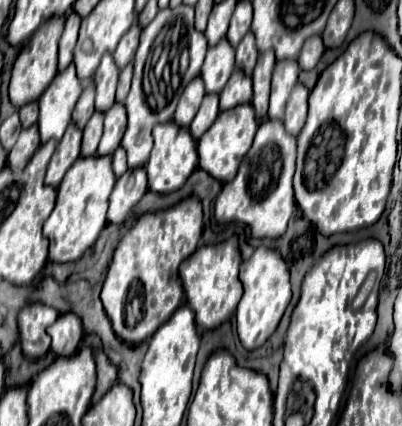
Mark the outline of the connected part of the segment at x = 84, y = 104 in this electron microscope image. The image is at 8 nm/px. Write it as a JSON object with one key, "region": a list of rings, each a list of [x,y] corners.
{"region":[[[92,78],[86,82],[76,106],[74,106],[74,112],[72,112],[72,120],[78,124],[78,128],[84,128],[84,124],[90,120],[94,112],[94,82]]]}

